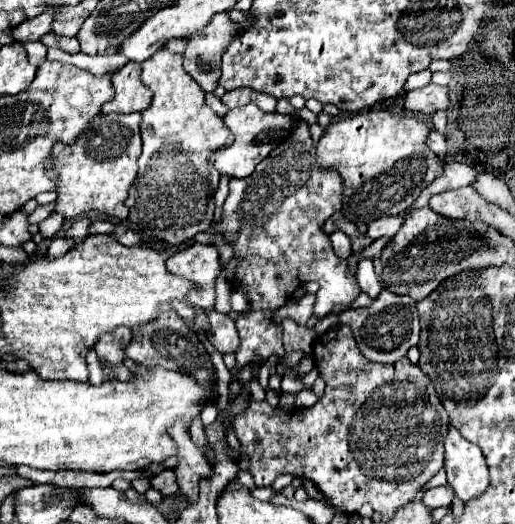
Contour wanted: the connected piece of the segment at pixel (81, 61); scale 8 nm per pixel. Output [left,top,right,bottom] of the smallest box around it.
[47,48,129,76]

